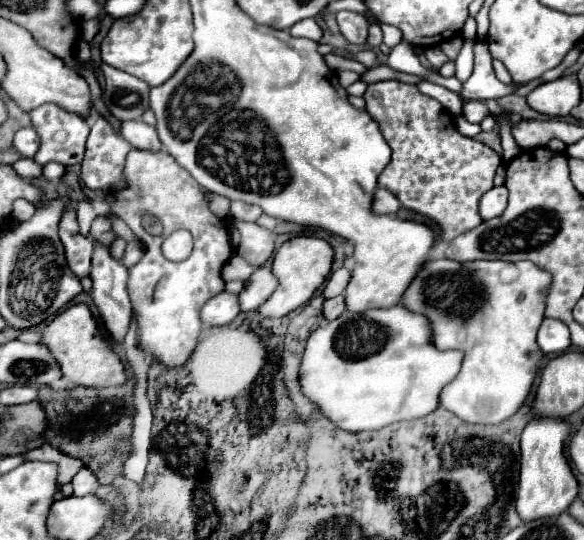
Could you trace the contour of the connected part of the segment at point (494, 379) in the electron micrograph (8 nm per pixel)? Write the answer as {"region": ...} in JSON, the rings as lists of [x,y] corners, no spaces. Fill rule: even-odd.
{"region":[[[435,259],[423,263],[421,271],[415,275],[411,285],[401,297],[401,305],[413,313],[421,313],[429,319],[433,327],[433,345],[439,351],[457,349],[463,353],[461,371],[457,377],[443,387],[439,395],[439,405],[455,413],[467,423],[501,423],[509,419],[525,401],[531,391],[535,373],[539,371],[543,353],[537,345],[537,329],[543,321],[545,301],[543,291],[547,291],[551,275],[541,271],[529,261],[509,263],[509,261],[469,261],[459,263],[453,259]]]}

